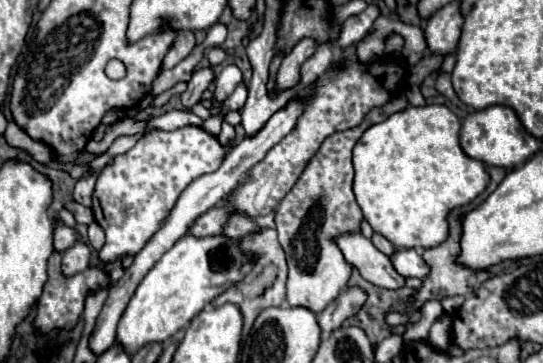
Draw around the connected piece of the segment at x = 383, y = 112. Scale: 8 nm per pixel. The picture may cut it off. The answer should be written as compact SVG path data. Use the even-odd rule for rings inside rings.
M398 94L388 104L374 108L362 120L360 126L350 128L346 132L334 132L334 136L328 136L322 142L316 156L306 166L306 170L302 172L300 180L278 204L274 222L276 222L278 240L288 260L286 298L290 306L306 306L312 312L320 314L322 308L326 308L326 304L330 304L330 300L334 300L338 292L346 288L348 278L352 274L352 264L346 262L334 238L346 232L360 232L360 222L364 220L362 210L356 204L352 192L352 180L354 180L352 148L370 126L384 122L388 116L396 112L406 110L406 106L408 98L404 94Z

